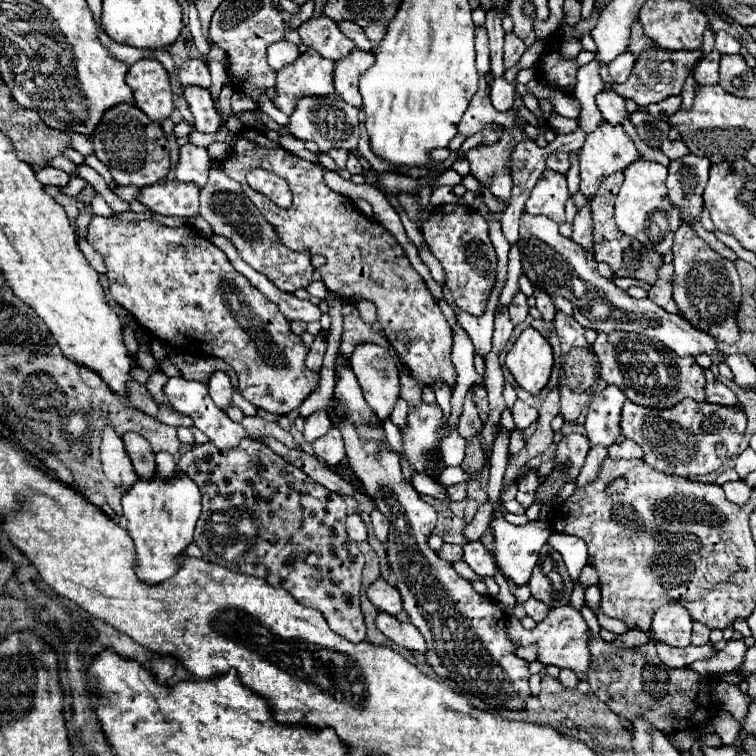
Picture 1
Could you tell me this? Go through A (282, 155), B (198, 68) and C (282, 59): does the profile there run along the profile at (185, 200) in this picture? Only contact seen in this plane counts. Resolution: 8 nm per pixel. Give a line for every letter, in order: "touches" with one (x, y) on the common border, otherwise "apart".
A: apart
B: apart
C: apart

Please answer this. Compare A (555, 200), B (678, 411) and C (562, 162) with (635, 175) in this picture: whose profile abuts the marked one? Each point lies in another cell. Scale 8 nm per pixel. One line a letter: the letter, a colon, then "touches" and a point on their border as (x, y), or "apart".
A: apart
B: apart
C: apart

